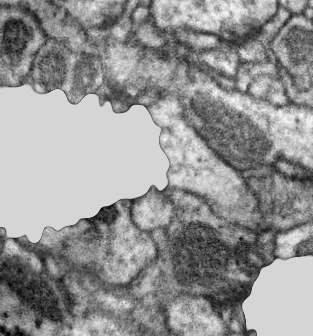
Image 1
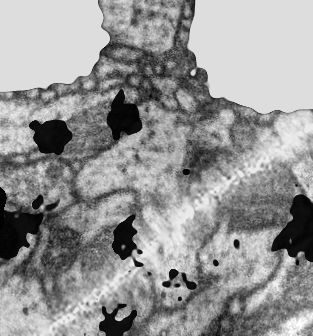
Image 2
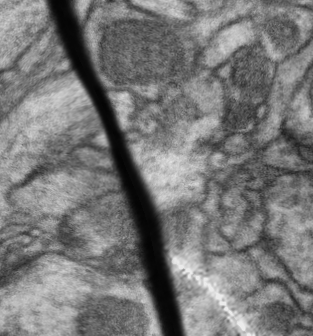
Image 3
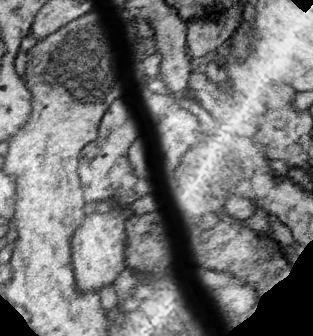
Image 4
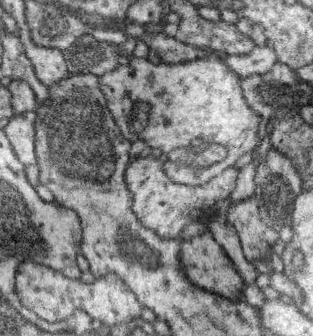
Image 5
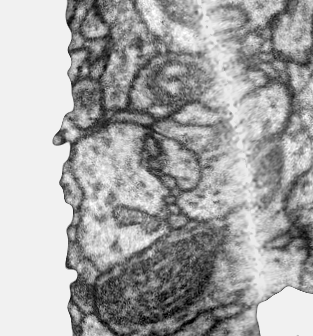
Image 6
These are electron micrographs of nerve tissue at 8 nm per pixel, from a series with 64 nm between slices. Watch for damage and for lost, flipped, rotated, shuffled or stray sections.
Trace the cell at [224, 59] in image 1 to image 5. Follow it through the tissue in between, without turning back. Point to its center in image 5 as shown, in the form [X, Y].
[194, 30]

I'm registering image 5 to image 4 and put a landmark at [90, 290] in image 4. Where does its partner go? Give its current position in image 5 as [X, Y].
[242, 306]

